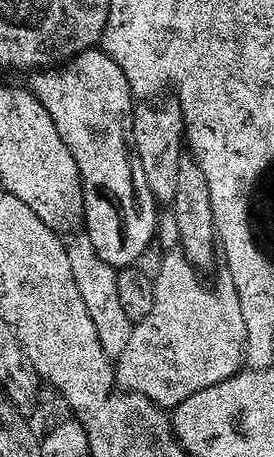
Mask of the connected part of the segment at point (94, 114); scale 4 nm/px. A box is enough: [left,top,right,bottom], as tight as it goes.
[28,48,160,271]

